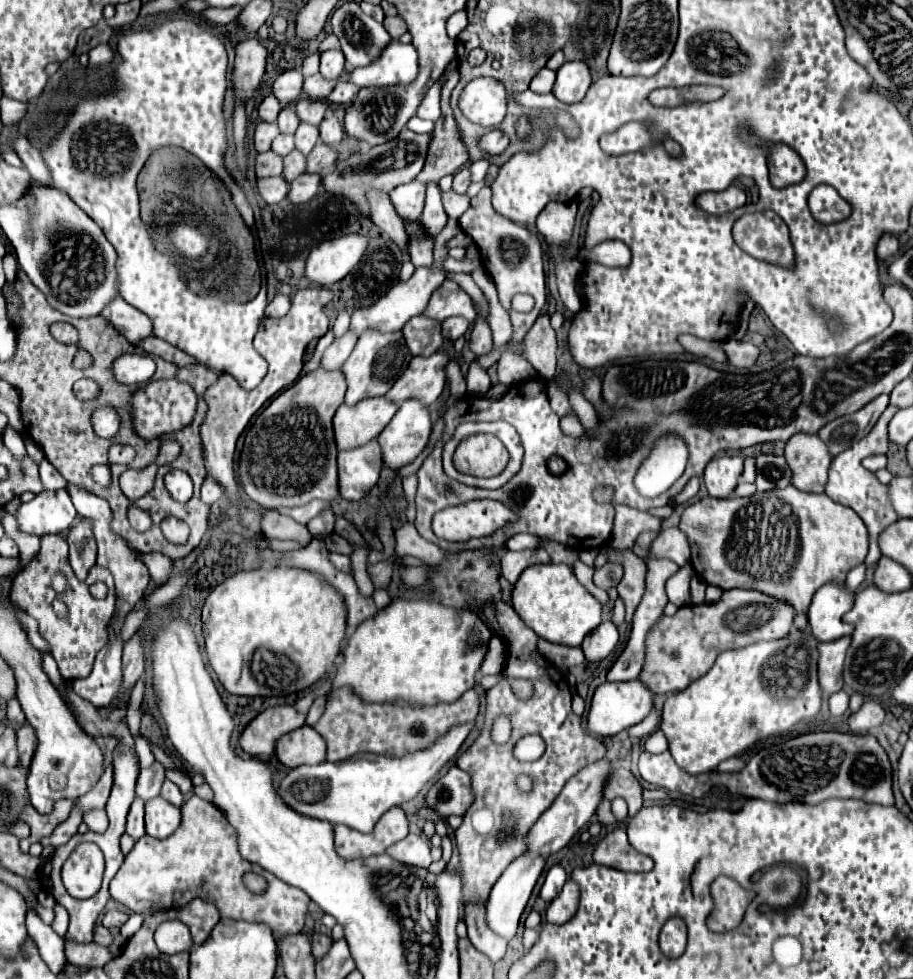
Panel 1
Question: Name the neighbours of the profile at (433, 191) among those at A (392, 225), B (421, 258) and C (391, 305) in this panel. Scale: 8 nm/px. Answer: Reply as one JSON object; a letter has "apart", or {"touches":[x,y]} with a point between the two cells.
{"A":"apart","B":{"touches":[426,228]},"C":{"touches":[443,228]}}

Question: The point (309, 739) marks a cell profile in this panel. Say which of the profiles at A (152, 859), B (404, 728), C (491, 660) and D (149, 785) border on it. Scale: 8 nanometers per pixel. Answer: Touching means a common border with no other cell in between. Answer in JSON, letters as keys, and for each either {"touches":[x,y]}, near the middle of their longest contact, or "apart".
{"A":"apart","B":{"touches":[323,739]},"C":"apart","D":"apart"}

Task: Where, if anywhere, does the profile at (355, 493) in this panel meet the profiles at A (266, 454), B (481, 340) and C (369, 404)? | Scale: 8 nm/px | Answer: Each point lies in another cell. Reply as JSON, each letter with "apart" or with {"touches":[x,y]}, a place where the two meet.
{"A":{"touches":[338,474]},"B":"apart","C":{"touches":[359,445]}}

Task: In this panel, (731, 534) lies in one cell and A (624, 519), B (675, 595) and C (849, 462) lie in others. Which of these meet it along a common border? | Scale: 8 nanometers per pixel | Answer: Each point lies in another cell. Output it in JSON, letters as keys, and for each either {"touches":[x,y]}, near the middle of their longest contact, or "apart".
{"A":"apart","B":{"touches":[693,568]},"C":{"touches":[857,515]}}

